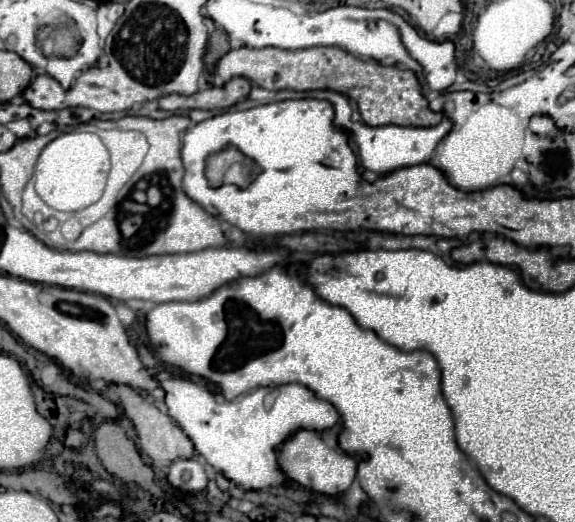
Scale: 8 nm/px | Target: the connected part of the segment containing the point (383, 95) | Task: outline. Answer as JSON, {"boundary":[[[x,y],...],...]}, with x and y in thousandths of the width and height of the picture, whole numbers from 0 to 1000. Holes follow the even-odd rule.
{"boundary":[[[480,90],[459,94],[410,94],[379,117],[379,140],[390,155],[403,148],[428,148],[459,170],[574,170],[602,182],[623,197],[626,220],[640,239],[717,239],[755,243],[769,232],[772,216],[744,209],[744,193],[730,178],[720,136],[692,128],[668,128],[650,117],[630,117],[591,90],[539,90],[518,98],[494,98]],[[602,163],[616,163],[602,174]]]}

